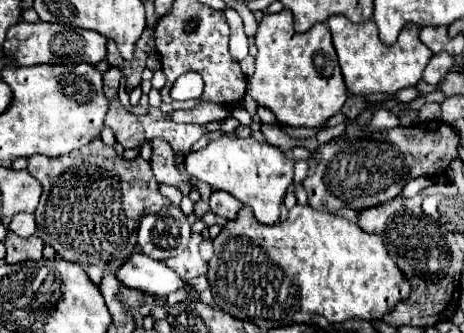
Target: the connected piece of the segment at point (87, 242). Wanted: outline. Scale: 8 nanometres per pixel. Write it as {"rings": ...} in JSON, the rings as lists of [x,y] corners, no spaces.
{"rings":[[[100,138],[92,140],[86,148],[70,152],[58,158],[30,156],[28,172],[40,180],[42,196],[34,212],[36,216],[36,234],[50,244],[64,260],[74,264],[96,264],[98,260],[126,260],[136,248],[136,230],[144,214],[158,212],[164,206],[170,206],[170,200],[158,194],[158,182],[152,174],[150,162],[142,156],[126,160],[114,152],[112,146],[106,146]]]}

